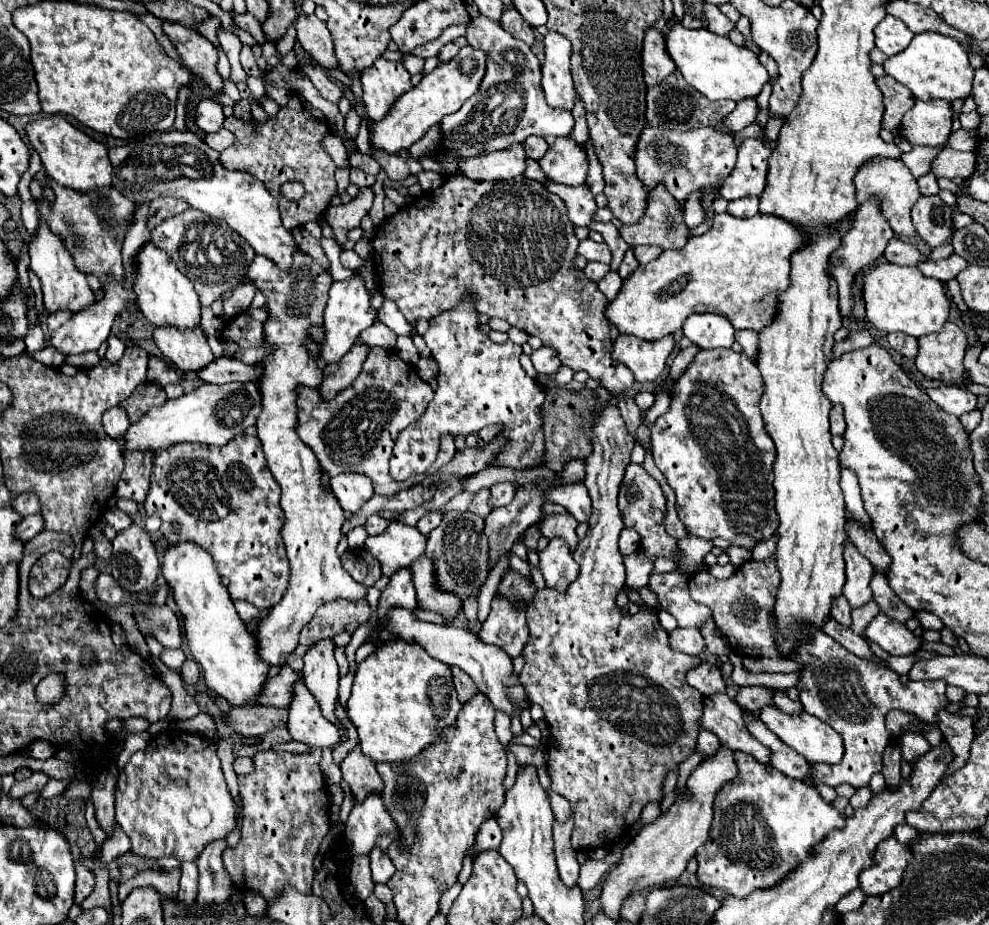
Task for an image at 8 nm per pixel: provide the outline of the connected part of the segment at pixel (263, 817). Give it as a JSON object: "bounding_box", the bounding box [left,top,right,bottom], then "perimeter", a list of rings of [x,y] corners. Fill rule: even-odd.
{"bounding_box":[224,749,330,901],"perimeter":[[[312,749],[310,755],[262,751],[254,757],[254,773],[238,777],[242,797],[242,821],[240,843],[234,849],[224,851],[224,865],[232,877],[232,883],[240,891],[256,891],[266,901],[274,901],[288,885],[300,893],[312,893],[314,857],[318,853],[322,837],[330,829],[330,799],[326,781],[318,767],[320,749]]]}

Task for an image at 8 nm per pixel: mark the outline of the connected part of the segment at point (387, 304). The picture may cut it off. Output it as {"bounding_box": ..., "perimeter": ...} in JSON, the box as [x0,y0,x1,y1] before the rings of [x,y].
{"bounding_box":[378,297,412,335],"perimeter":[[[384,297],[382,307],[378,309],[378,321],[384,323],[388,329],[392,329],[398,335],[410,335],[412,333],[410,325],[406,323],[404,315],[400,313],[400,309],[394,305],[394,301],[390,301],[386,297]]]}

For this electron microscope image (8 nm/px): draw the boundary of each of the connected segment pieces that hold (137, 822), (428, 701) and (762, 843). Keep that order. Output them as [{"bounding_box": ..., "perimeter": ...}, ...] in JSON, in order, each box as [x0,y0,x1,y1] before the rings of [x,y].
[{"bounding_box":[116,729,238,863],"perimeter":[[[168,729],[168,731],[158,733],[156,737],[150,739],[150,743],[148,743],[148,747],[144,751],[138,751],[138,753],[134,753],[130,757],[130,761],[126,763],[126,767],[120,773],[118,789],[116,789],[116,821],[122,827],[122,831],[130,837],[132,853],[136,853],[136,855],[152,857],[152,859],[162,859],[162,855],[172,855],[172,857],[176,857],[182,863],[184,861],[196,861],[198,853],[202,853],[202,849],[210,841],[226,839],[234,831],[236,819],[238,819],[238,807],[236,807],[234,797],[228,791],[228,785],[226,785],[226,779],[224,779],[224,773],[222,773],[222,765],[220,765],[220,757],[218,757],[218,745],[216,745],[216,741],[206,739],[206,737],[198,735],[198,733],[188,733],[188,731],[182,731],[182,729]]]},{"bounding_box":[348,639,462,761],"perimeter":[[[390,639],[366,657],[356,671],[352,695],[348,699],[348,715],[360,735],[360,747],[372,761],[410,761],[426,745],[442,737],[448,727],[454,727],[462,703],[452,685],[450,667],[432,659],[416,643]]]},{"bounding_box":[696,749,844,897],"perimeter":[[[740,749],[734,751],[734,761],[738,765],[738,775],[736,779],[728,781],[714,799],[712,831],[706,845],[702,845],[696,853],[696,875],[698,881],[706,887],[722,889],[734,897],[746,897],[754,889],[766,889],[780,883],[788,871],[806,859],[812,845],[822,841],[832,829],[842,829],[844,817],[820,797],[814,785],[794,781],[792,777],[778,773],[778,769],[754,761],[754,757],[742,753]]]}]

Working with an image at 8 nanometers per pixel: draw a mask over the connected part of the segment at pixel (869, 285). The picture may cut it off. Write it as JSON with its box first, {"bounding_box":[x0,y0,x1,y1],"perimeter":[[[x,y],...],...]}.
{"bounding_box":[864,263,950,337],"perimeter":[[[878,263],[864,275],[866,317],[880,331],[902,331],[912,337],[938,333],[948,321],[950,301],[938,279],[924,277],[916,267]]]}

